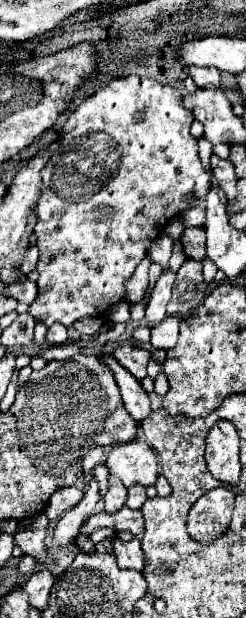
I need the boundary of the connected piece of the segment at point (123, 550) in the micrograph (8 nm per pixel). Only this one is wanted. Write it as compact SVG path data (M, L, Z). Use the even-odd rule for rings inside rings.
M132 538L130 542L122 542L122 540L114 540L112 544L112 552L118 560L118 566L122 570L138 570L142 572L142 566L144 566L144 558L142 558L142 546L140 546L140 540L138 538Z

